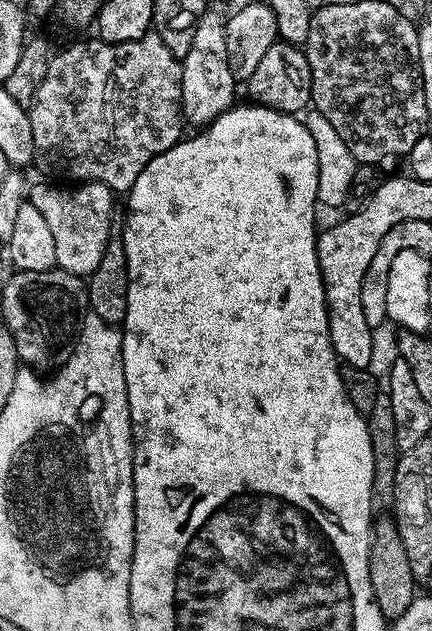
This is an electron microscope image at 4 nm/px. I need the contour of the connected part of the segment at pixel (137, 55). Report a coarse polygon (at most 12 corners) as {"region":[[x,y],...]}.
{"region":[[157,34],[51,55],[37,159],[126,194],[183,139]]}

